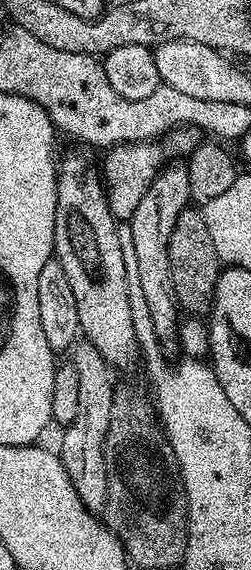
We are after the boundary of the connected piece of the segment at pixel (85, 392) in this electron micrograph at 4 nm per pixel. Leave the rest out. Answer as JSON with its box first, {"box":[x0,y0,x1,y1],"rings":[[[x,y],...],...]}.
{"box":[58,341,117,513],"rings":[[[77,341],[70,348],[70,364],[78,373],[78,407],[77,416],[63,428],[64,436],[60,439],[58,454],[78,497],[93,513],[100,513],[109,506],[108,478],[104,460],[104,442],[106,429],[110,429],[110,409],[114,409],[114,397],[117,384],[112,384],[113,368],[87,341]]]}

